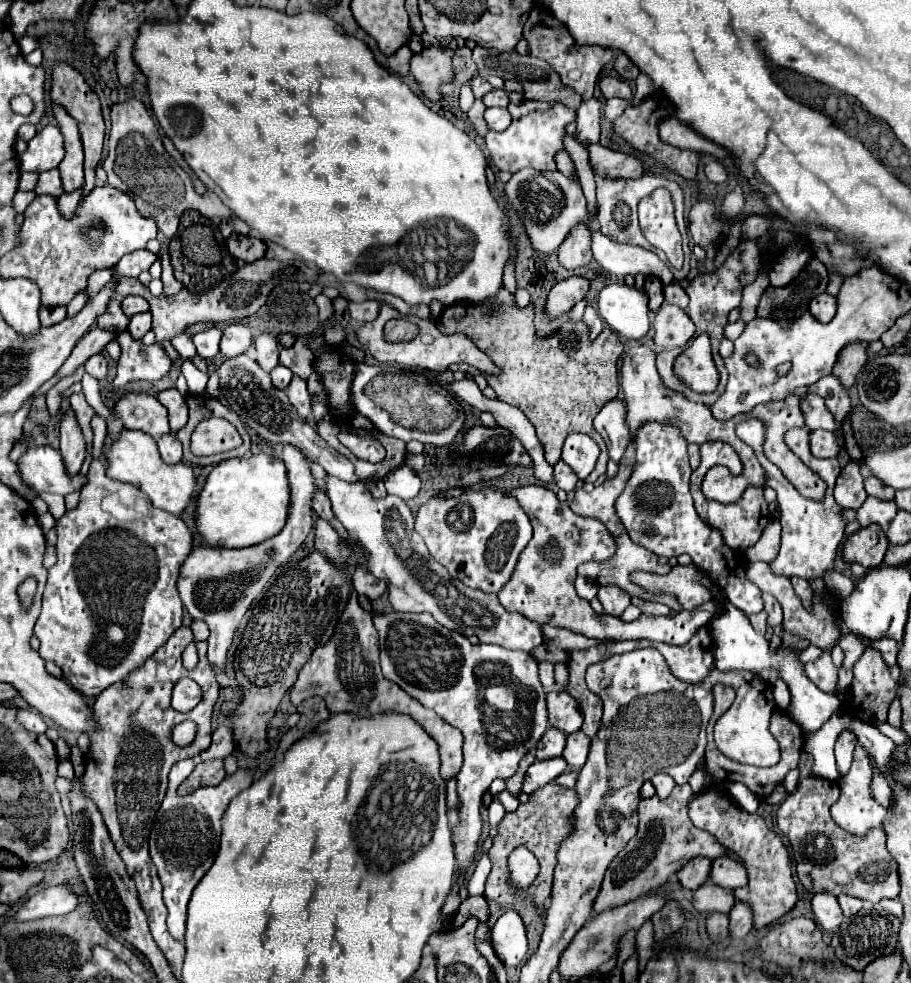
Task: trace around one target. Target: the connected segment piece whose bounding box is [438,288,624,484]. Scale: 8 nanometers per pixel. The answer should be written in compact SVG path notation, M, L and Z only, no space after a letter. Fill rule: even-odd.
M504 288L496 302L488 308L480 308L478 304L456 304L446 308L438 318L438 330L442 334L464 334L468 336L490 360L498 366L500 374L484 374L488 386L494 388L498 400L520 408L526 418L536 428L536 436L544 446L544 456L550 466L560 460L560 452L564 440L572 432L588 434L600 446L600 458L594 472L588 476L586 484L594 484L604 472L608 462L608 448L592 426L594 416L600 412L602 404L618 396L618 364L624 356L624 342L604 326L598 340L588 340L588 328L572 322L564 322L564 326L548 336L536 338L534 332L534 308L528 304L520 310L514 302L514 296ZM488 310L496 310L496 314L488 316Z

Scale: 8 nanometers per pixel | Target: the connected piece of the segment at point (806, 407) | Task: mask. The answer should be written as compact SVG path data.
M814 392L804 394L804 396L800 398L800 408L802 408L802 414L804 414L806 426L808 426L810 430L816 430L816 428L834 430L834 428L836 428L834 416L832 416L830 410L826 408L822 396L818 396L818 394L814 394Z

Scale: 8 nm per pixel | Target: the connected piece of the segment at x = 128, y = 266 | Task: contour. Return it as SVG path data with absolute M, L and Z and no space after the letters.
M136 250L130 252L126 256L122 256L122 260L116 264L116 272L118 276L128 276L128 278L136 278L140 272L148 270L154 262L156 262L156 254L148 252L148 250Z

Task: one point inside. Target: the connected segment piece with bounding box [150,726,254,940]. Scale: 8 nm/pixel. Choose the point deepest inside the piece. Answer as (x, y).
(185, 835)

